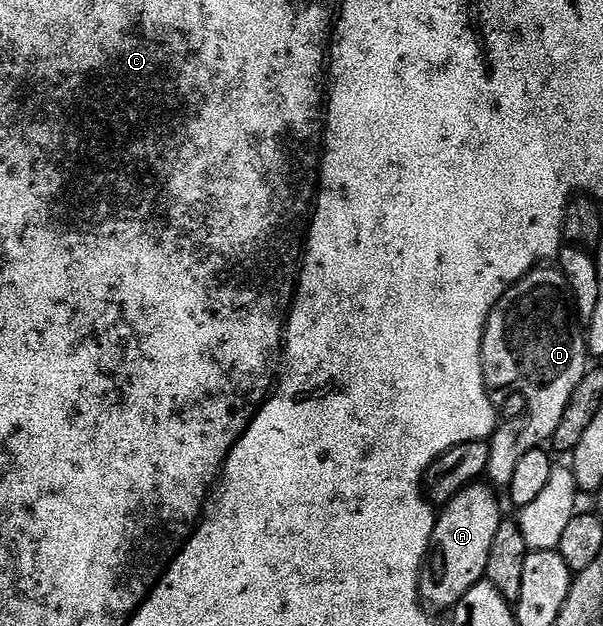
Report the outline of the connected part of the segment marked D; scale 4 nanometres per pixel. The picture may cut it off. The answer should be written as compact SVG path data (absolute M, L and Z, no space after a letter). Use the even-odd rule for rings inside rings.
M541 265L530 270L518 283L513 284L505 295L493 306L493 312L485 323L485 336L481 342L481 368L485 378L486 391L494 404L502 405L511 391L521 391L523 398L529 402L525 415L513 419L510 423L502 422L495 432L495 441L489 443L489 464L485 470L488 482L497 489L508 489L511 477L519 460L531 449L548 444L559 428L564 411L580 385L587 370L587 335L577 324L575 304L569 290L569 282L560 270Z

